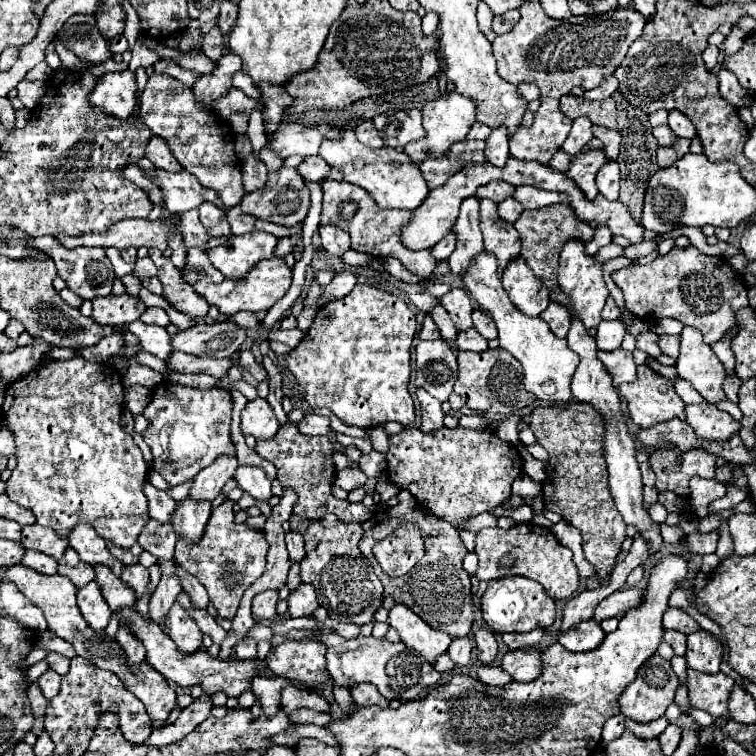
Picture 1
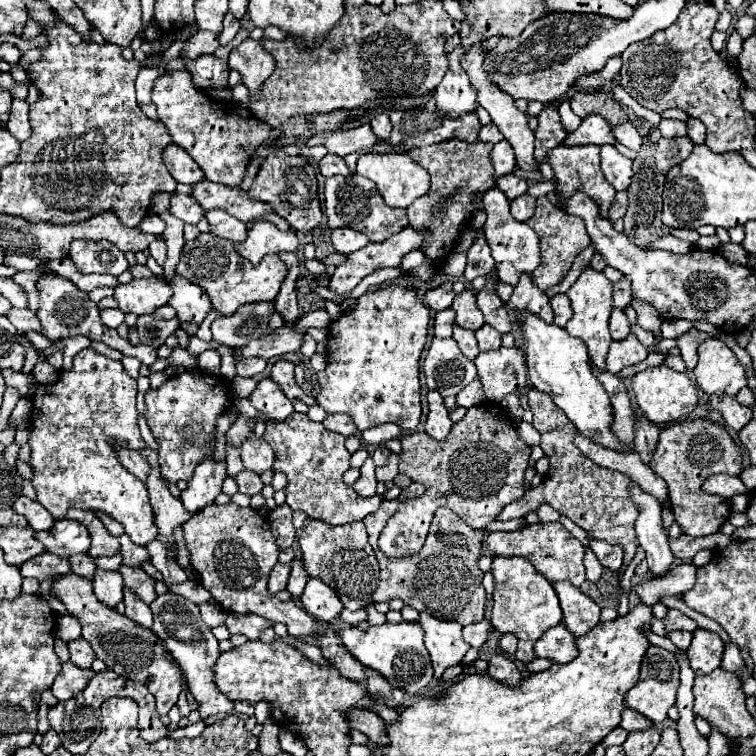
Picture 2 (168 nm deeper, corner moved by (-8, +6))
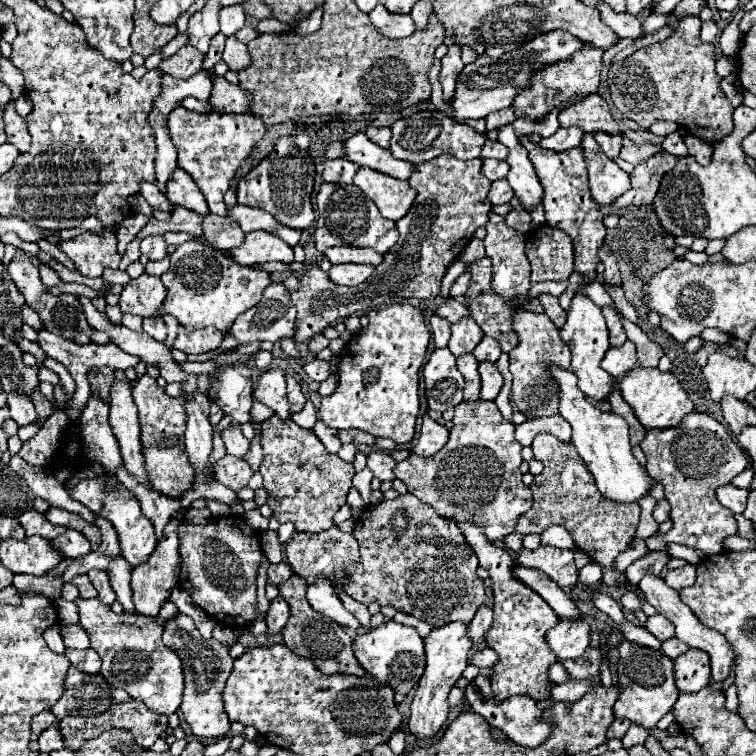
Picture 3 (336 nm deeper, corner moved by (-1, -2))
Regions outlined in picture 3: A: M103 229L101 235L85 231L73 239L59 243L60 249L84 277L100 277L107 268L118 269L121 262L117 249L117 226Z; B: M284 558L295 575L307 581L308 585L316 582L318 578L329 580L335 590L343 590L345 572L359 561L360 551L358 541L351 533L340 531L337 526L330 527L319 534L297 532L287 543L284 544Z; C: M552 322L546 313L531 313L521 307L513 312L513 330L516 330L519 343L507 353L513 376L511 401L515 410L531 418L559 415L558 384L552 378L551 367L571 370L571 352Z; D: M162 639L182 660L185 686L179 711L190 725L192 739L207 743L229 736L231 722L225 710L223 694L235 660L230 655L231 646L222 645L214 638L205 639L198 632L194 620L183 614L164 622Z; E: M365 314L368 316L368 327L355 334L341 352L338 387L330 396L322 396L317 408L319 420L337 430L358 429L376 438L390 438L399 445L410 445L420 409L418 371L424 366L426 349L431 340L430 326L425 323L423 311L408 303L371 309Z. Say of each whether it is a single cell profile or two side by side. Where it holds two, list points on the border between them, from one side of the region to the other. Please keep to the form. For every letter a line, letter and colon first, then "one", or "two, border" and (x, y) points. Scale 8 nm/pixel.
A: one
B: one
C: one
D: one
E: one

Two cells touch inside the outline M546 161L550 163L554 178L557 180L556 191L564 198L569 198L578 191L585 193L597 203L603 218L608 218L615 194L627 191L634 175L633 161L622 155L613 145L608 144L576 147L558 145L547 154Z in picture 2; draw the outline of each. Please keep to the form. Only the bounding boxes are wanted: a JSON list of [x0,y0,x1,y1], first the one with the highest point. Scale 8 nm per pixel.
[[546,144,617,218],[600,145,634,192]]

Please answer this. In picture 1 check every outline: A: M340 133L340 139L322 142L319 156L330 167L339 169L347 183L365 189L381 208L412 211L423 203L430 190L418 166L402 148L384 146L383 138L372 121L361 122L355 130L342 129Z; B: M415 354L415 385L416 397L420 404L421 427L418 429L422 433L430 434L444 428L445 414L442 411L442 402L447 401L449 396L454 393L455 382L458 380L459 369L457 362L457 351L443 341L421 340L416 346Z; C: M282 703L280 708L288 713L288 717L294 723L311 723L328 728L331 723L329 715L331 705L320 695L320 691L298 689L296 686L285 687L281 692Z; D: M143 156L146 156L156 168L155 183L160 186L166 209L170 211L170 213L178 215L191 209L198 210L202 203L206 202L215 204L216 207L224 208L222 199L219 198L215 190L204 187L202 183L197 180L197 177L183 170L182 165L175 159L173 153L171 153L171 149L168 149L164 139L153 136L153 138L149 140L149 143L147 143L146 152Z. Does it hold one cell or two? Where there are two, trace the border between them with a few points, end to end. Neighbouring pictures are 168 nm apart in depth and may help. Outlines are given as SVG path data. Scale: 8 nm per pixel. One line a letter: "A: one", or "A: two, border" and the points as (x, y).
A: two, border (354, 130), (354, 135), (363, 145), (374, 148), (383, 146)
B: two, border (417, 388), (424, 388), (432, 396), (442, 401)
C: two, border (320, 713), (311, 708), (301, 707), (288, 714)
D: two, border (156, 170), (162, 169), (172, 172), (182, 170)

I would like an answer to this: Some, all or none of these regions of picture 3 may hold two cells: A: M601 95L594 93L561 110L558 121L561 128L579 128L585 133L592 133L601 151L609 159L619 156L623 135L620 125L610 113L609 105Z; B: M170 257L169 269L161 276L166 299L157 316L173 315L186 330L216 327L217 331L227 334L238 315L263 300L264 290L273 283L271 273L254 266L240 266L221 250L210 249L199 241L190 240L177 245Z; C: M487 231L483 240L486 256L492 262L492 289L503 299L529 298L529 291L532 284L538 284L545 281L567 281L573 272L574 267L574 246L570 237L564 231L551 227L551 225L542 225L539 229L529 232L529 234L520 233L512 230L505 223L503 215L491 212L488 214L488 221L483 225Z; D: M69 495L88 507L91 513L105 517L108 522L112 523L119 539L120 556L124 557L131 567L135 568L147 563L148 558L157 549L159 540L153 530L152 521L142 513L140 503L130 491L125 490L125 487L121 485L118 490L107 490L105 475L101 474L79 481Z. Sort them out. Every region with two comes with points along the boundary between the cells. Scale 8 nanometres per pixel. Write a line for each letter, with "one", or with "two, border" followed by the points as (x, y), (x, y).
A: two, border (592, 133), (599, 131), (607, 134), (619, 133)
B: one
C: two, border (527, 234), (524, 252), (530, 265), (530, 281), (532, 283)
D: one

